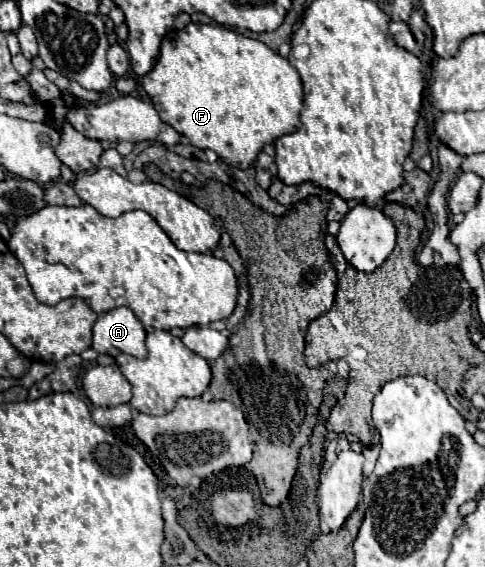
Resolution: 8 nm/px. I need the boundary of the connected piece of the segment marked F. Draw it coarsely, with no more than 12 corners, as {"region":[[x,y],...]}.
{"region":[[222,25],[162,39],[164,123],[240,169],[300,127],[302,81]]}

